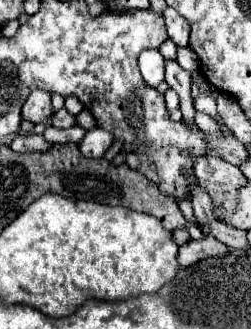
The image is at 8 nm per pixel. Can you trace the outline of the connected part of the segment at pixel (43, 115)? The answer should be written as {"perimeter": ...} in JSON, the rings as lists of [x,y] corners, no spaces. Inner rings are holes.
{"perimeter":[[[36,89],[28,95],[24,107],[22,107],[22,119],[28,119],[32,123],[42,123],[54,113],[50,103],[50,93]]]}

